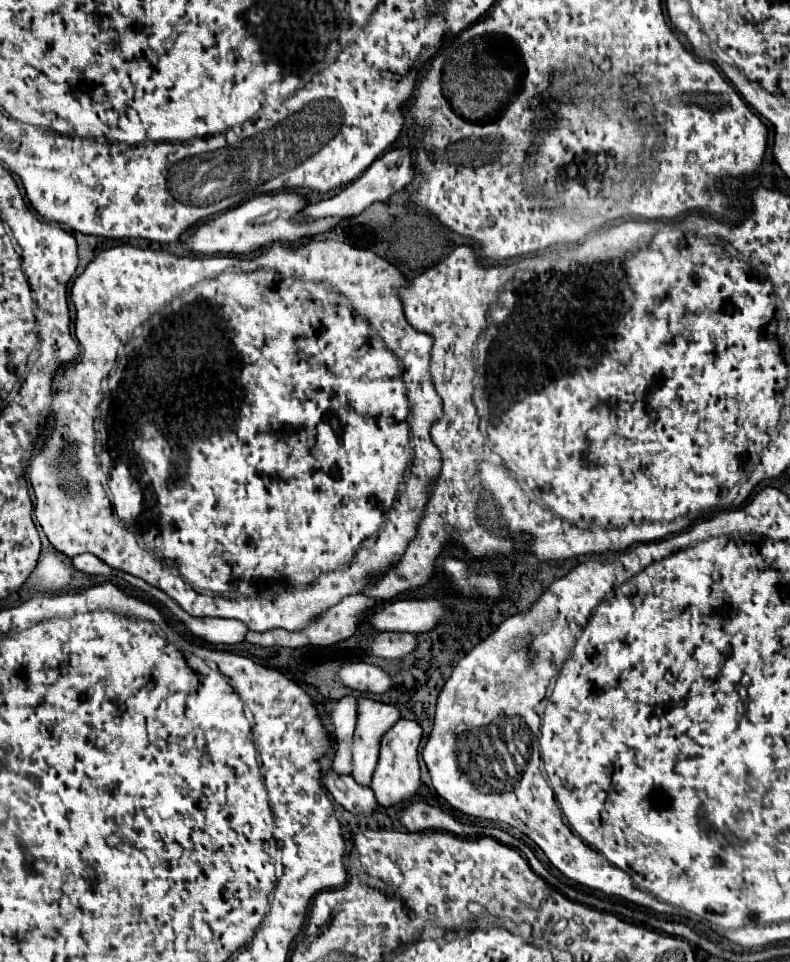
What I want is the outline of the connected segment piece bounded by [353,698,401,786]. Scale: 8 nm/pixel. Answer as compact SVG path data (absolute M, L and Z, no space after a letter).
M359 698L357 710L359 718L353 738L353 778L357 784L369 786L379 760L381 738L401 718L401 712L397 706L373 698Z

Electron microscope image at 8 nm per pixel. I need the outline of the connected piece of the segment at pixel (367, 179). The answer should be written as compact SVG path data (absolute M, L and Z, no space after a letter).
M397 148L397 150L391 150L387 152L385 156L377 158L357 180L353 180L351 184L343 186L339 194L335 196L329 196L321 202L315 202L315 204L309 204L301 216L311 216L311 218L327 218L327 216L357 216L361 214L365 208L369 208L373 202L377 200L387 200L391 194L403 190L407 184L411 184L415 178L415 168L413 168L413 162L411 162L411 152L407 148Z

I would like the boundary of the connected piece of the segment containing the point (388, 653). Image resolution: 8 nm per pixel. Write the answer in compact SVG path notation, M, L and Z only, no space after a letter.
M383 632L371 644L371 652L381 658L403 658L417 648L417 636L409 632Z

